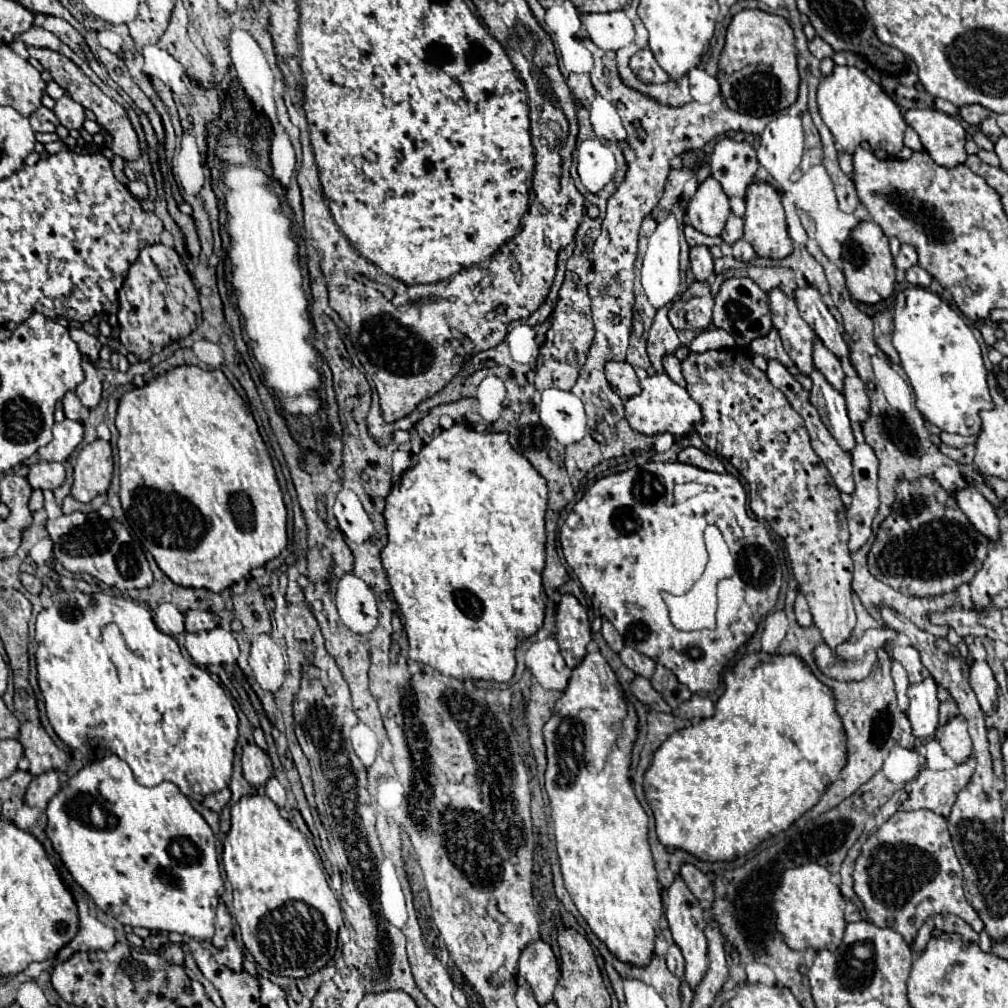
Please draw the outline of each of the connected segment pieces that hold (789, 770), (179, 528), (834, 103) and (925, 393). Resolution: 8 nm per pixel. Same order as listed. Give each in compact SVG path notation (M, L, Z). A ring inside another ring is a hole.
M749 654L743 660L739 660L727 674L725 674L725 692L715 704L715 714L711 718L703 718L699 724L681 728L673 732L653 756L651 766L645 772L643 790L645 798L653 810L655 816L655 830L659 842L665 846L665 850L685 850L691 856L695 856L701 862L731 862L747 852L751 852L755 846L759 846L769 836L775 836L783 830L787 830L799 816L803 816L807 810L811 810L819 800L821 794L827 790L829 784L835 782L837 774L845 766L845 732L839 714L835 712L835 700L833 692L821 684L813 672L801 662L797 656L779 656L779 654Z
M179 366L143 388L125 392L115 426L119 430L122 508L135 536L175 584L223 592L253 568L277 558L287 546L287 510L271 458L251 412L221 370L205 372L197 366Z
M835 66L833 74L825 76L817 88L817 104L819 104L819 112L821 112L823 122L827 124L827 128L831 130L831 134L835 138L837 148L841 148L843 152L853 154L861 142L867 142L871 146L871 150L881 148L891 156L895 156L903 148L903 132L905 132L907 124L901 116L899 106L863 70L857 70L851 66Z
M919 286L905 288L895 300L893 346L915 390L917 410L925 420L949 434L977 436L981 430L979 412L991 410L993 398L989 394L987 368L983 366L979 342L965 320L931 290Z

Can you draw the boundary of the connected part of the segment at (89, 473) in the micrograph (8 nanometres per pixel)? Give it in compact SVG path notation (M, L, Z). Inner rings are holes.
M95 440L87 444L75 460L75 482L71 494L79 502L91 502L95 496L105 494L113 476L111 444Z

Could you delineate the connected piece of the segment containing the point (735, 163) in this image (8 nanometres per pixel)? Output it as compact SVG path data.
M723 138L715 144L711 156L711 176L721 184L727 198L745 198L745 190L757 168L759 162L751 144L735 142L731 138Z

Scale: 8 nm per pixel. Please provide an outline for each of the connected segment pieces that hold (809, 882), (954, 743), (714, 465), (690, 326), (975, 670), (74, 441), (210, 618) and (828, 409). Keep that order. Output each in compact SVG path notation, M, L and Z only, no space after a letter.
M811 862L799 868L791 868L781 876L781 884L775 892L773 908L777 912L777 930L793 950L837 950L843 942L845 932L845 900L839 886L829 882L831 874L827 868Z
M955 716L951 718L943 730L937 734L939 744L943 746L943 750L957 762L965 762L971 752L973 752L973 744L971 744L971 736L967 732L967 722L963 716Z
M693 446L681 450L679 456L677 456L677 460L679 462L685 462L685 464L691 464L691 466L697 466L701 470L709 470L709 472L717 472L717 474L723 474L725 472L723 462L715 454L707 454L703 450L693 448Z
M693 282L681 300L669 308L669 320L675 330L707 330L711 326L713 296L707 282Z
M973 662L969 674L971 688L981 704L981 710L991 716L997 710L997 682L987 662Z
M65 418L63 422L55 422L53 440L37 452L47 462L65 462L69 454L81 444L81 440L83 440L83 424Z
M189 610L185 614L185 630L187 632L201 632L201 630L213 630L213 628L217 628L217 618L211 612Z
M813 370L809 376L813 380L813 388L809 392L809 402L817 408L825 428L831 432L831 436L837 440L837 444L851 454L855 446L855 438L851 432L851 422L847 418L847 408L845 408L845 398L839 394L819 370Z

